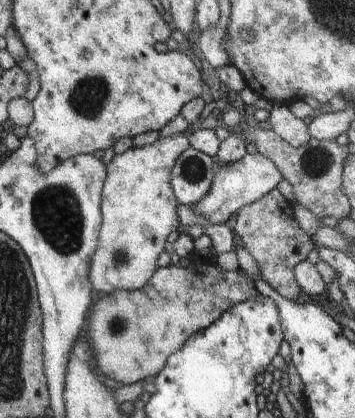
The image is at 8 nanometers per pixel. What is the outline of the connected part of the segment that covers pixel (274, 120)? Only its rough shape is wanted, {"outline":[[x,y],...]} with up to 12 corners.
{"outline":[[273,104],[268,122],[295,149],[311,139],[289,105]]}

